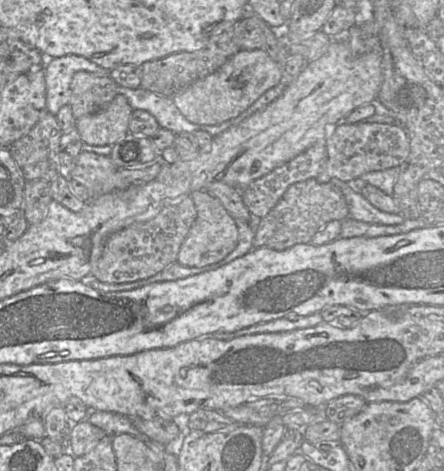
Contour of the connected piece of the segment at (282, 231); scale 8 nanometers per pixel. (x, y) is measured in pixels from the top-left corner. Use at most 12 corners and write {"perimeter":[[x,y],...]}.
{"perimeter":[[332,182],[294,183],[255,220],[253,247],[310,243],[348,215]]}

